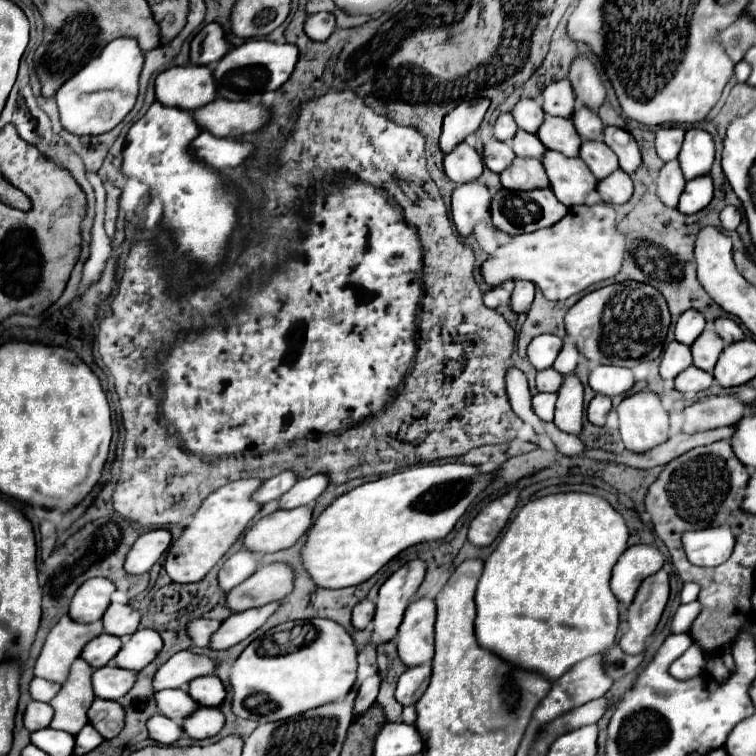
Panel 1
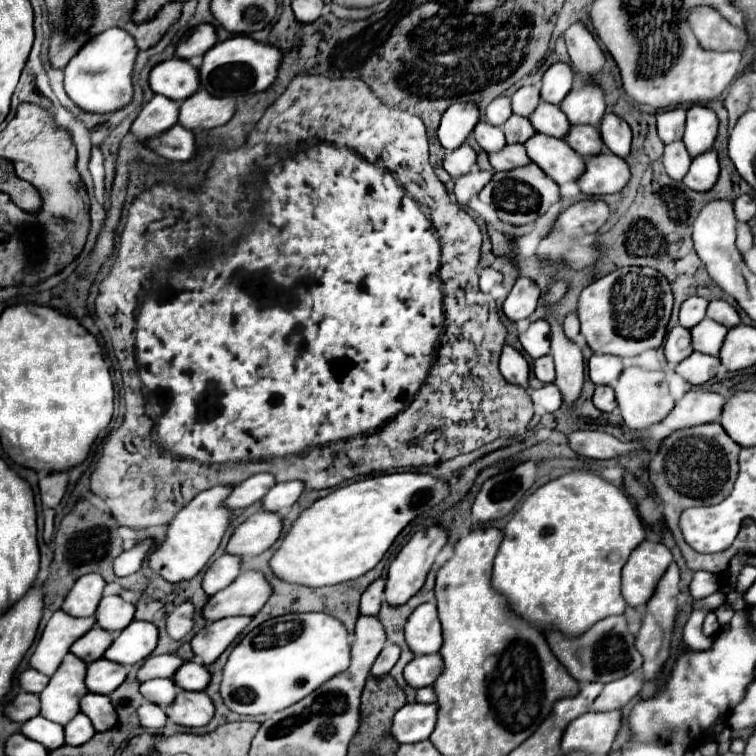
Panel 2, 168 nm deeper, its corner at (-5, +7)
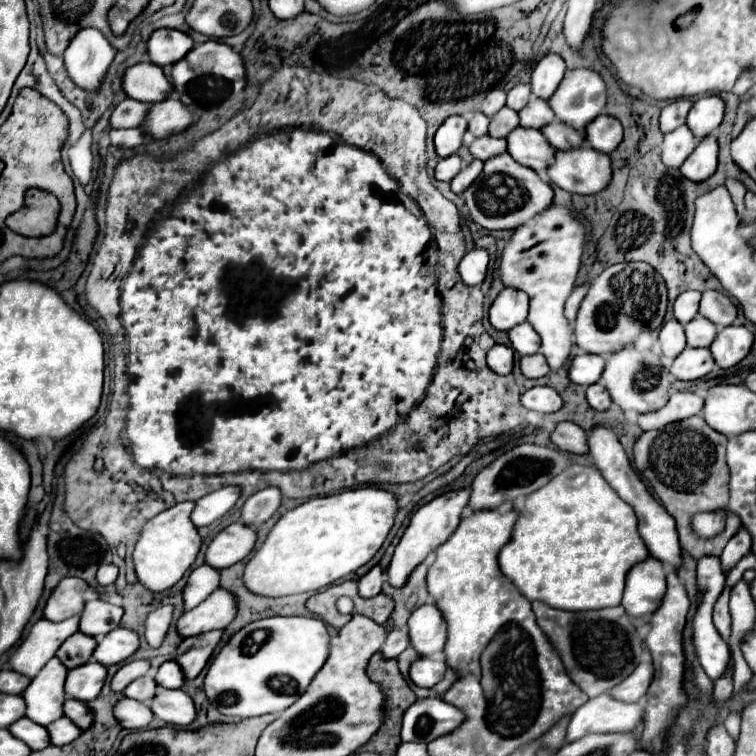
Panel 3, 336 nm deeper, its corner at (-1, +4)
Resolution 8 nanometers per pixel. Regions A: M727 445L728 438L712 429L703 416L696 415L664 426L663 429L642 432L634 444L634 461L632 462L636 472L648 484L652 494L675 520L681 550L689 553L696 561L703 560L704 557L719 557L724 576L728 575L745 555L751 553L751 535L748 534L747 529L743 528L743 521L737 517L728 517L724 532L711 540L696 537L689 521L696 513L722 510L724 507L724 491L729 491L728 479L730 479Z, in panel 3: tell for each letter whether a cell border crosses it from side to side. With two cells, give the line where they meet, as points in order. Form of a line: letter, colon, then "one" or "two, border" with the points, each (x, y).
A: two, border (742, 527), (723, 547), (719, 556)

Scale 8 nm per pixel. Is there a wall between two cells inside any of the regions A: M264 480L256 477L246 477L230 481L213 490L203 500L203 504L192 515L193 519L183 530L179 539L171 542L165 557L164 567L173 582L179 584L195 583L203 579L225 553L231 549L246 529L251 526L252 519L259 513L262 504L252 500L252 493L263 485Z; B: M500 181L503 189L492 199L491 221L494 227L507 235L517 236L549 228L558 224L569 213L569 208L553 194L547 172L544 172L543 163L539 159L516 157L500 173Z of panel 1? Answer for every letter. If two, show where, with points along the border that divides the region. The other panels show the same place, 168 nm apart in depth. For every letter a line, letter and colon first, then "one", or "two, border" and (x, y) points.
A: one
B: two, border (503, 188), (511, 190), (549, 188)

